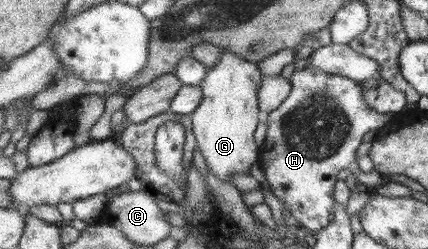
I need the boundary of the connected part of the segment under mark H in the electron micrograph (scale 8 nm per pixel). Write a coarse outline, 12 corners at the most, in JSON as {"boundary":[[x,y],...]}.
{"boundary":[[298,66],[260,145],[308,233],[377,114],[354,80]]}

